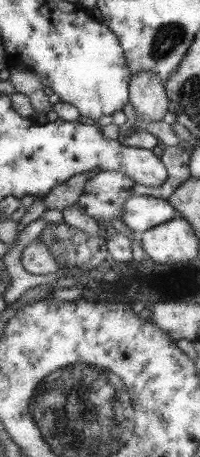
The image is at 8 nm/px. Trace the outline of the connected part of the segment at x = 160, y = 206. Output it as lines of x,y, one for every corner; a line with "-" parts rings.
132,195
122,203
121,212
125,227
138,236
147,229
180,216
166,200
150,195

